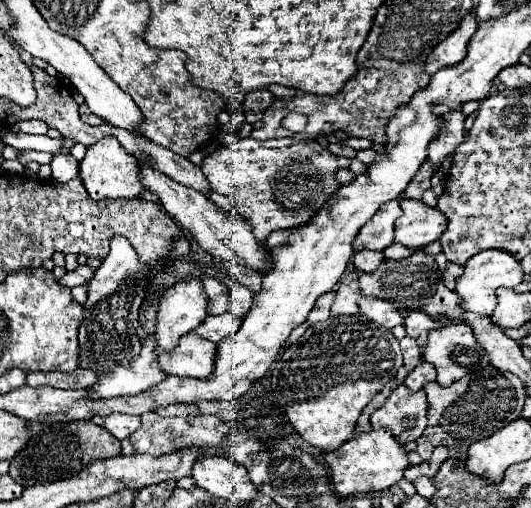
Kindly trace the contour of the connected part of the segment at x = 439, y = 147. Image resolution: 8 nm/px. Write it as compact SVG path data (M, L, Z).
M435 105L433 113L437 117L443 119L441 125L441 133L437 135L437 139L431 141L429 145L429 161L433 163L435 171L439 171L441 163L455 151L455 147L465 139L463 137L463 123L465 123L465 115L461 111L461 107L457 109L449 109L443 105Z

